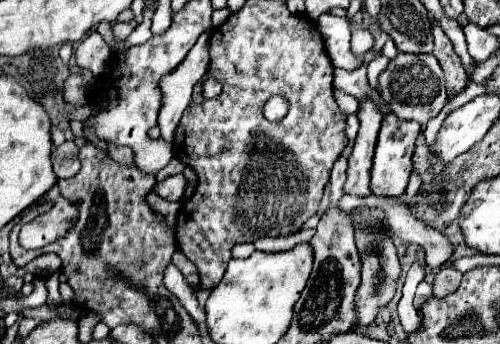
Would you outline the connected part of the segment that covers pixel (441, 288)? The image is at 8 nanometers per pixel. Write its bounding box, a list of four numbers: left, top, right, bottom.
[433,267,461,297]

